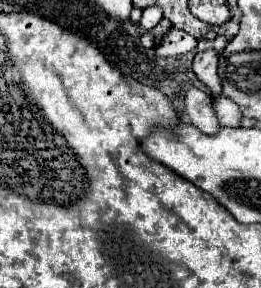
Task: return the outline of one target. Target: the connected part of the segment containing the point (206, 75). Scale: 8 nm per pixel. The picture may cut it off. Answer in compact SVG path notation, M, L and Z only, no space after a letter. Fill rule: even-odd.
M214 48L198 52L194 56L194 62L192 62L194 74L198 76L198 80L202 80L210 88L212 94L218 96L220 90L222 90L222 86L220 86L220 80L218 80L216 68L218 68L218 52Z

